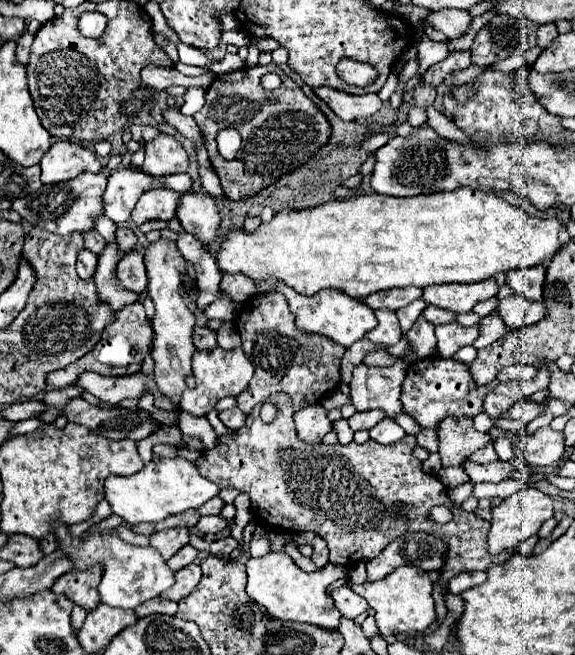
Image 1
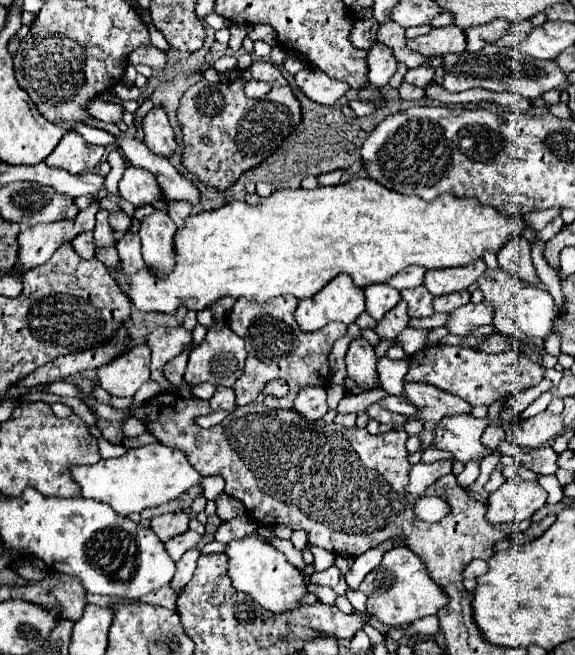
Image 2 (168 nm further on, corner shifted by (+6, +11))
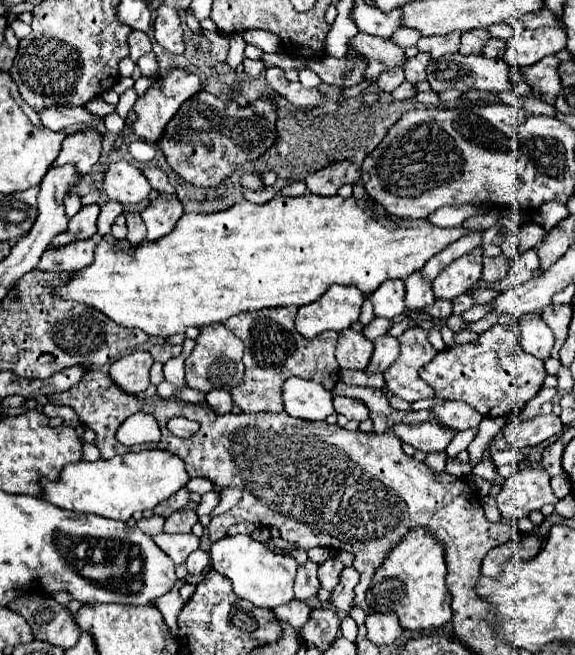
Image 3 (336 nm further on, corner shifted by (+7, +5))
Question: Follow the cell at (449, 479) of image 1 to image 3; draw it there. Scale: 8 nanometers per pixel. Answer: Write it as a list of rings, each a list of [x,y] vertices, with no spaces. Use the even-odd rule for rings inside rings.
[[[430,454],[424,464],[434,472],[442,472],[446,468],[446,454]]]

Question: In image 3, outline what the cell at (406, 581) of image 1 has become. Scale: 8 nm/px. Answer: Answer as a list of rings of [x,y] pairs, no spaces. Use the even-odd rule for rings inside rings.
[[[416,528],[410,534],[406,534],[404,542],[400,542],[382,562],[382,566],[376,570],[370,588],[366,590],[366,604],[370,606],[372,612],[380,614],[396,614],[398,622],[406,630],[424,630],[432,626],[442,626],[452,618],[452,608],[450,608],[450,592],[446,590],[444,584],[446,576],[446,562],[444,562],[444,550],[442,546],[432,538],[428,530]]]

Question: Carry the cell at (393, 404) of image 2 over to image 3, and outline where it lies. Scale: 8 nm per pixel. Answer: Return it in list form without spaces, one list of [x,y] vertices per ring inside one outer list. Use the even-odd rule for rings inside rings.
[[[446,400],[438,406],[432,406],[430,412],[436,416],[438,422],[442,422],[444,426],[456,428],[456,430],[478,428],[480,420],[484,418],[482,414],[472,410],[466,402],[454,402],[454,400]]]

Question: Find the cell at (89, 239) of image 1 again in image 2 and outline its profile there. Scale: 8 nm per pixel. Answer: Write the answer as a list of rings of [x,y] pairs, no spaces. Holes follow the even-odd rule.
[[[99,200],[91,202],[85,210],[75,216],[75,220],[59,220],[55,224],[29,226],[19,234],[19,260],[21,272],[45,264],[51,254],[61,248],[61,244],[71,242],[77,234],[95,228],[95,214],[99,210]]]

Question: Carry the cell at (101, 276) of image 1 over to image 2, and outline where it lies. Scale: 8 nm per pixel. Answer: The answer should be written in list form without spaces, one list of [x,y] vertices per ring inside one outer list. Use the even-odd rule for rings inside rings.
[[[99,210],[97,212],[97,226],[95,226],[95,246],[101,248],[101,246],[113,246],[115,240],[113,240],[113,230],[109,226],[109,220],[107,220],[109,212],[107,210]]]

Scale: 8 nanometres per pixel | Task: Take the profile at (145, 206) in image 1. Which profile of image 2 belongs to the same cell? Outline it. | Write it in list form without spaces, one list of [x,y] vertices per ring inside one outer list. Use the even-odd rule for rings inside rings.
[[[127,166],[123,178],[119,180],[119,194],[133,206],[145,206],[159,200],[159,184],[151,172],[145,168]]]

